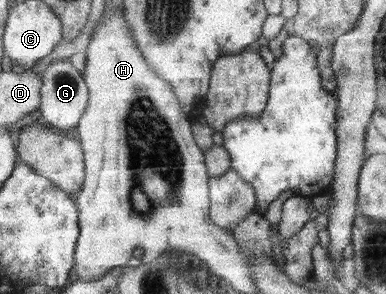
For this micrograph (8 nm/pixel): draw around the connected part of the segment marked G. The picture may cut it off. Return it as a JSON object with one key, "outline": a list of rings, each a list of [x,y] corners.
{"outline":[[[68,58],[55,60],[45,69],[41,88],[43,102],[39,111],[51,128],[63,133],[69,133],[72,129],[76,129],[88,109],[89,97],[89,86],[85,77],[70,64]]]}

